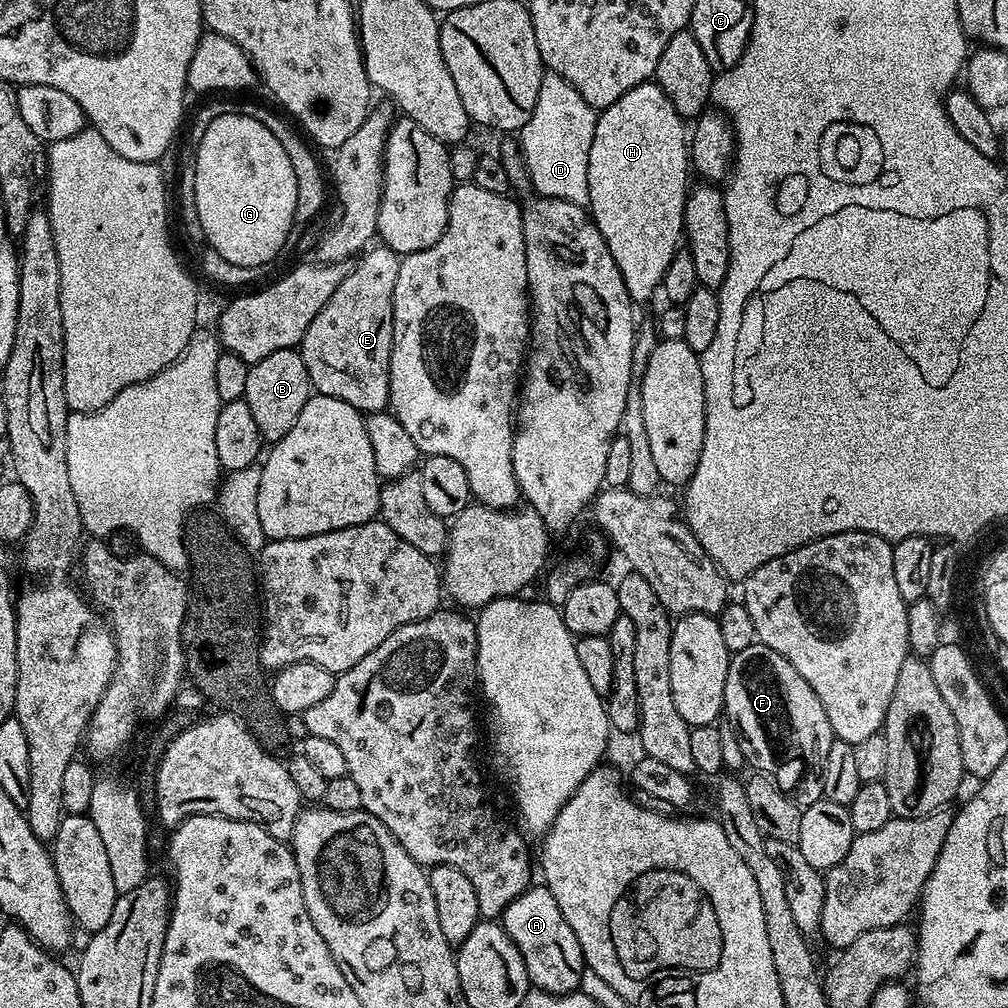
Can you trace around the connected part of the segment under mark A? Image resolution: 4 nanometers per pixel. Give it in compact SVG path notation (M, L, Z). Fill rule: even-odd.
M529 886L522 894L518 894L518 898L506 906L502 927L518 946L533 989L549 992L551 996L568 996L579 989L586 967L582 946L574 930L570 930L570 922L562 918L562 910L558 910L558 902L554 902L554 894L550 894L548 888Z

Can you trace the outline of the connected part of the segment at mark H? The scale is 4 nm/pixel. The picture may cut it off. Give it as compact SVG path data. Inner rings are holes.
M655 82L634 86L634 90L622 94L622 98L618 98L618 102L614 102L609 108L603 109L596 118L596 129L594 130L596 142L590 146L590 158L588 159L590 192L588 193L587 207L590 209L592 221L598 226L606 246L610 246L610 254L614 254L614 262L622 274L622 282L626 286L633 305L636 306L646 303L655 292L658 292L658 289L664 283L664 275L671 266L671 260L682 244L684 204L688 200L690 191L690 183L688 184L688 174L690 175L689 141L686 139L684 124L686 124L685 117L680 116L678 110L674 110L670 98L666 98L666 94L660 89L660 85Z

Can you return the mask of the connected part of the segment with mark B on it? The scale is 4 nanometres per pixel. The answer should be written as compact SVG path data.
M283 348L274 350L274 354L266 354L266 358L251 365L246 374L243 399L246 406L250 406L250 418L257 424L260 439L264 442L275 442L286 438L286 434L290 434L290 426L298 422L302 406L306 406L312 395L314 389L306 374L306 362L302 362L296 348Z

